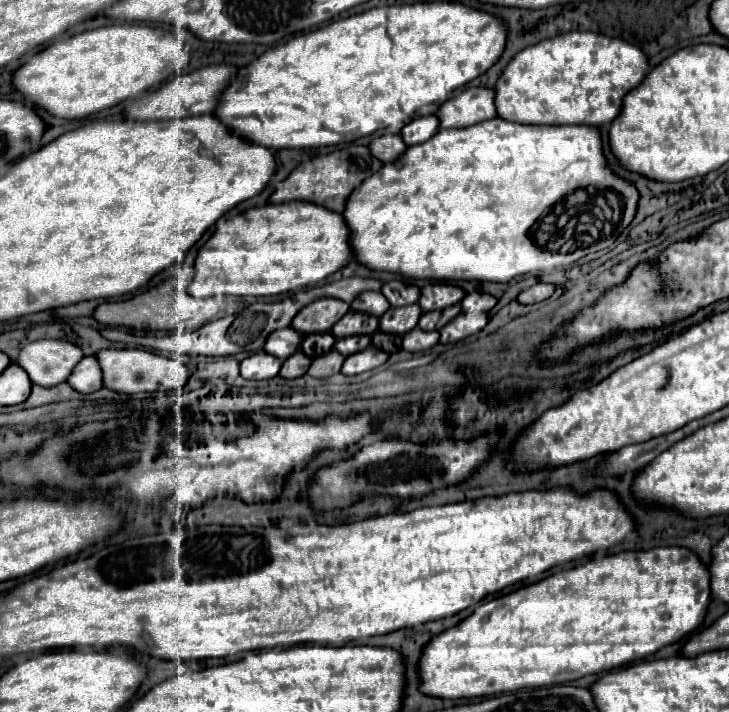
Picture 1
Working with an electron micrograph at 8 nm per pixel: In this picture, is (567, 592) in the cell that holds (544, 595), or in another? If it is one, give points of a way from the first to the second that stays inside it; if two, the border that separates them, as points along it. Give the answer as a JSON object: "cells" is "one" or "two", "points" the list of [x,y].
{"cells":"one","points":[[557,603]]}

